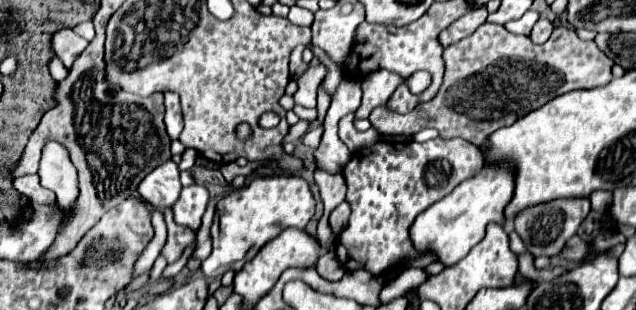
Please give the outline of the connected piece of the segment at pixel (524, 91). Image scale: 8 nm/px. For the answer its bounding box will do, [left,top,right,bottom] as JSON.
[369,24,615,148]

